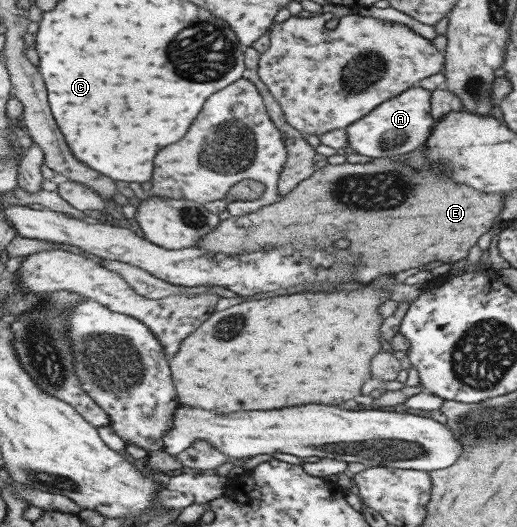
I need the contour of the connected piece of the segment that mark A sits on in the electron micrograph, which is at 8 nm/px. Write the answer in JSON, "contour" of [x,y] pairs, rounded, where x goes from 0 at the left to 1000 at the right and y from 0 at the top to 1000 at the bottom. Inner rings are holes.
{"contour":[[[803,161],[735,195],[665,247],[671,258],[669,269],[687,290],[716,300],[758,300],[791,292],[814,279],[838,235],[839,226],[832,213],[832,175]]]}

